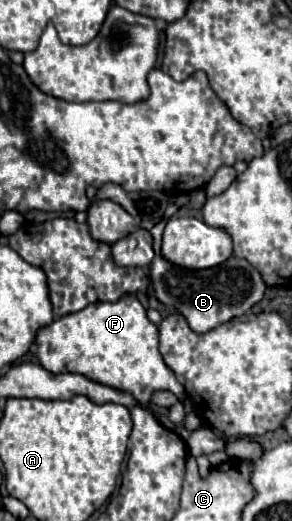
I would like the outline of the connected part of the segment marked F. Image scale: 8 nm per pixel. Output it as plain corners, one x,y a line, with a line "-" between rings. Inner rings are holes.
126,294
126,296
124,296
124,298
120,298
120,300
118,300
118,302
114,302
114,304
112,304
112,302
96,302
96,304
90,304
90,306
86,306
86,308
84,308
84,310
80,310
80,312
72,312
72,314
66,314
66,316
60,316
60,318
56,318
56,320
54,320
54,322
50,322
50,324
48,324
48,326
42,326
42,328
40,328
40,330
38,330
38,334
36,334
36,340
34,340
34,344
36,344
36,358
38,358
38,362
40,362
40,364
42,364
42,366
44,366
44,368
46,368
46,370
50,370
50,372
74,372
74,374
82,374
82,376
86,376
86,378
90,378
90,380
94,380
94,382
100,382
100,384
104,384
104,386
110,386
110,388
116,388
116,390
122,390
122,392
128,392
128,394
132,394
132,396
134,396
134,398
136,398
136,400
138,400
138,402
140,402
140,404
142,404
142,406
144,406
144,407
145,407
145,408
148,408
148,409
151,409
151,412
152,412
152,413
153,413
153,414
154,414
154,415
155,415
155,416
156,416
156,417
157,417
157,419
158,419
158,420
159,420
159,421
160,421
160,422
161,422
161,423
162,423
162,424
163,424
163,425
164,425
164,426
165,426
165,427
166,427
166,428
168,428
168,429
170,429
170,430
173,430
173,429
171,429
171,427
168,427
168,421
163,421
163,415
161,415
161,413
157,413
157,412
155,412
155,411
154,411
154,410
153,410
153,409
152,409
152,408
151,408
151,404
150,404
150,400
151,400
151,396
152,396
152,392
156,392
156,390
170,390
170,392
172,392
172,394
176,394
176,396
178,396
178,398
180,398
180,400
184,400
184,398
186,398
186,392
184,392
184,388
182,388
182,386
180,386
180,382
178,382
178,380
176,380
176,376
174,376
174,374
172,374
172,370
170,370
170,368
168,368
168,366
166,366
166,364
164,364
164,360
162,360
162,356
160,356
160,352
158,352
158,328
156,328
156,326
154,326
154,324
152,324
152,322
150,322
150,320
148,320
148,316
146,316
146,310
144,310
144,306
142,306
142,304
140,304
140,302
138,302
138,298
136,298
136,296
134,296
134,294
132,294
132,296
130,296
130,294

